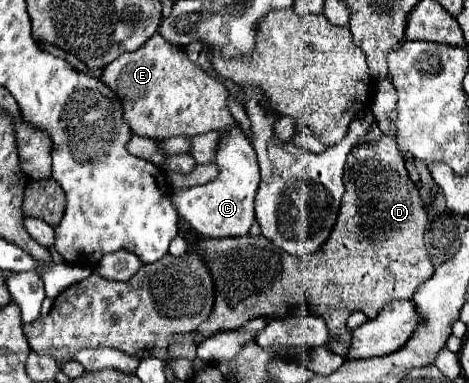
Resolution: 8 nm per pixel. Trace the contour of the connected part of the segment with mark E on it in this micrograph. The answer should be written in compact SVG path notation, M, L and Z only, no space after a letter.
M154 34L136 52L126 52L110 62L100 80L120 98L124 120L130 130L144 138L164 140L170 136L196 136L234 124L226 106L226 86L210 78L188 60L184 50L178 50L160 34Z

